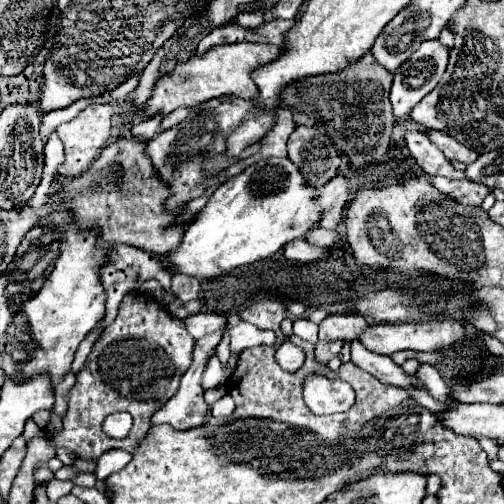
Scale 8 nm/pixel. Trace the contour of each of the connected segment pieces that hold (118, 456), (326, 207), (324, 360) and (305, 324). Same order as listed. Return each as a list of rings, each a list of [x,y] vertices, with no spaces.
[[[108,450],[106,454],[102,454],[102,456],[98,458],[94,474],[96,474],[96,478],[98,478],[100,482],[106,482],[106,478],[108,478],[110,474],[120,472],[130,460],[132,460],[132,454],[128,454],[128,452],[124,452],[124,450]]]
[[[342,174],[332,178],[322,188],[322,196],[316,196],[316,204],[324,212],[324,216],[320,216],[320,226],[324,226],[328,230],[336,228],[336,224],[342,218],[342,210],[346,206],[348,190],[350,190],[350,186],[348,186],[348,182],[346,182],[346,178]]]
[[[334,340],[334,342],[318,342],[316,348],[314,348],[314,356],[316,356],[316,362],[320,364],[328,364],[332,358],[336,358],[342,350],[342,344],[340,340]]]
[[[302,318],[302,320],[296,320],[294,322],[294,334],[300,336],[302,340],[310,342],[310,344],[316,344],[318,342],[318,324]]]

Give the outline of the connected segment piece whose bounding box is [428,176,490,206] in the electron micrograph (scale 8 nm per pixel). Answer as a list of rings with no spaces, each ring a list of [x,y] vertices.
[[[428,176],[428,180],[444,194],[456,198],[460,204],[468,204],[468,206],[480,206],[482,200],[490,194],[490,188],[484,188],[484,184],[476,184],[468,178],[464,180],[450,180],[450,178],[442,178],[442,176]]]

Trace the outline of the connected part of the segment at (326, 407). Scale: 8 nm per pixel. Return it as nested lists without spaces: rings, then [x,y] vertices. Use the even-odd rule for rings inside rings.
[[[308,376],[304,382],[304,402],[314,414],[346,412],[354,404],[354,390],[344,380]]]

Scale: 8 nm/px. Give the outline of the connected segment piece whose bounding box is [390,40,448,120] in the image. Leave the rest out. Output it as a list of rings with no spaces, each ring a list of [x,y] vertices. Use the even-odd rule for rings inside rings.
[[[428,40],[420,44],[420,48],[396,70],[394,84],[390,92],[390,102],[396,120],[404,120],[404,116],[410,114],[410,110],[428,94],[434,90],[434,86],[440,82],[444,70],[448,64],[448,48],[440,40]]]

